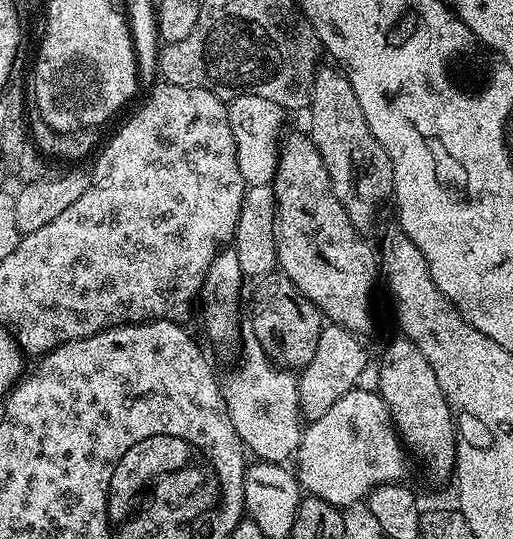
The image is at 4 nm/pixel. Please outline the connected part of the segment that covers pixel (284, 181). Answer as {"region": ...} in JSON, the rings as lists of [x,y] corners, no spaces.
{"region":[[[307,132],[292,133],[280,142],[280,161],[271,186],[276,193],[276,264],[298,291],[317,306],[329,322],[365,335],[372,329],[372,288],[378,281],[378,253],[368,246],[365,234],[346,215],[330,187],[330,175],[318,155],[318,147]]]}

